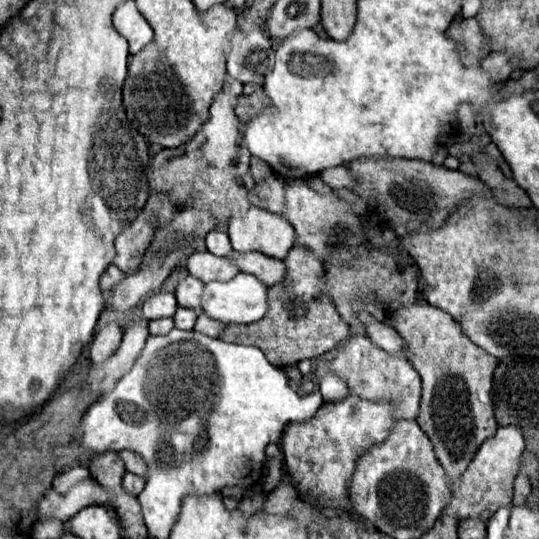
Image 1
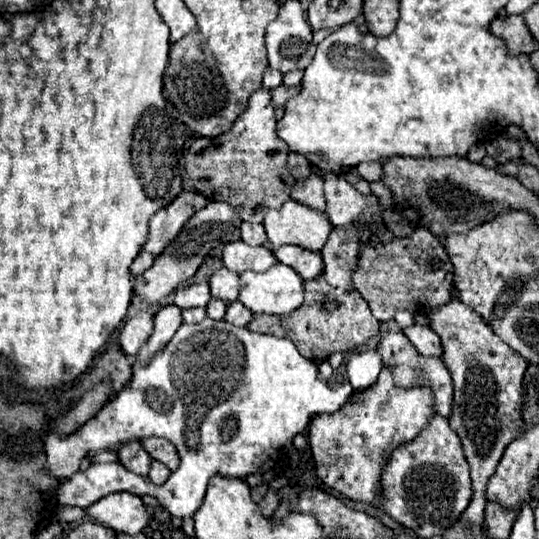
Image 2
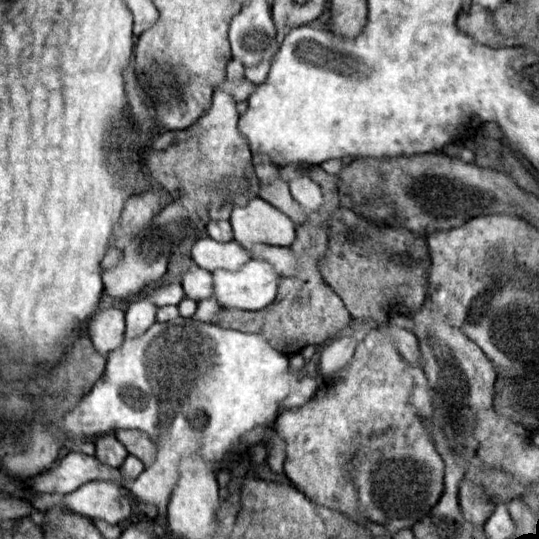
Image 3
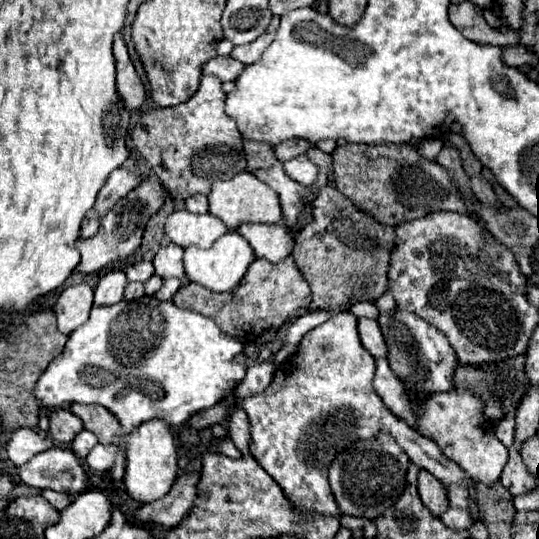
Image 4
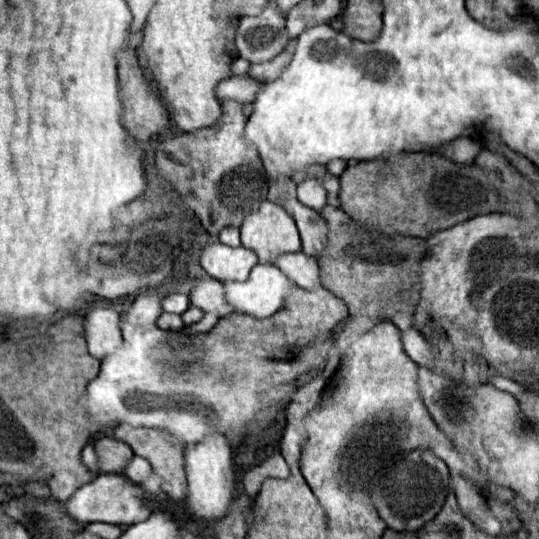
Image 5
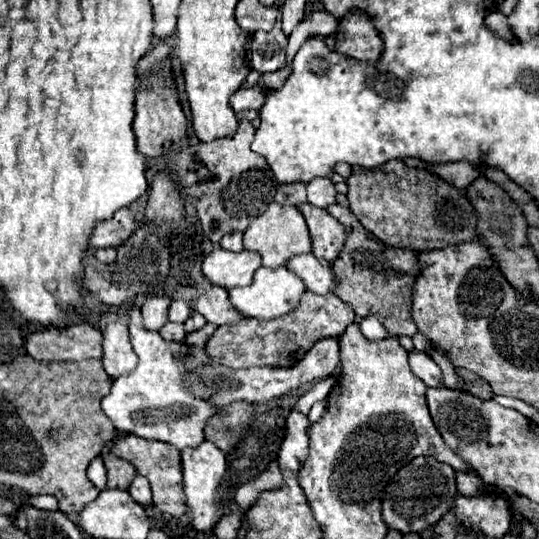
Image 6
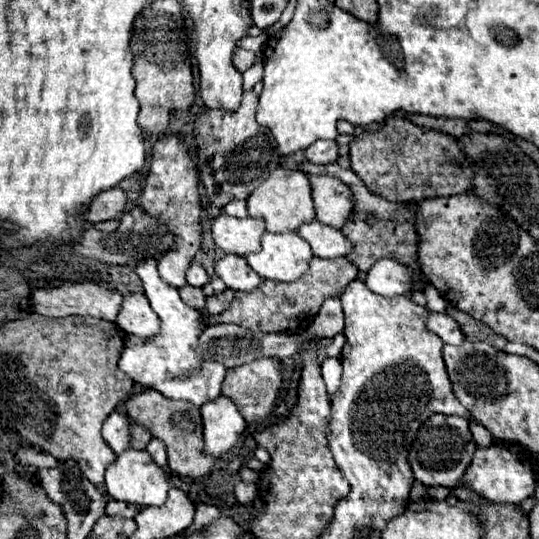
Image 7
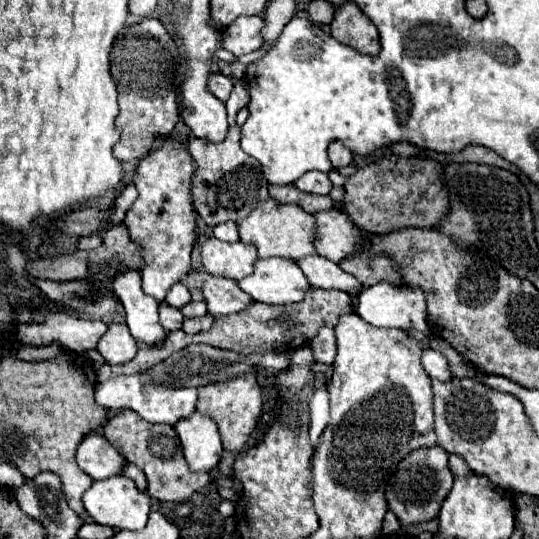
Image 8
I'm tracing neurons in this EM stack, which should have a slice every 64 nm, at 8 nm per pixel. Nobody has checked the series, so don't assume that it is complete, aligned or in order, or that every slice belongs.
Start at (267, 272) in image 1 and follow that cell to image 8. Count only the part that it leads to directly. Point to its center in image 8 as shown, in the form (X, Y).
(323, 273)

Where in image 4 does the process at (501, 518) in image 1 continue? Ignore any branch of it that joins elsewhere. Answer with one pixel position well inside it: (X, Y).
(454, 519)

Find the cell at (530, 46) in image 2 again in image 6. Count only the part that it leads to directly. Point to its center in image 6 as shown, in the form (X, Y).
(498, 25)

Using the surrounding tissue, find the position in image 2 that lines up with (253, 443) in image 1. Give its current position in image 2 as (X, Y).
(281, 435)

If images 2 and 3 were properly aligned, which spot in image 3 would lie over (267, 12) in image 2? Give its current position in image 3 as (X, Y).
(230, 6)

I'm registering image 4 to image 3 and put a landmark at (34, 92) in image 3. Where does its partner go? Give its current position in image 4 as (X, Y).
(30, 65)

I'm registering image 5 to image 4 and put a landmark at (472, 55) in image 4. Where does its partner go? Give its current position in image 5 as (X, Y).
(494, 46)

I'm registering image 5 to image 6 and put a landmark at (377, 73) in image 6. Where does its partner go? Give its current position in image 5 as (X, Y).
(378, 56)

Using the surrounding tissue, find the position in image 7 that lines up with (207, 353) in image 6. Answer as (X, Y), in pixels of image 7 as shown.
(228, 316)

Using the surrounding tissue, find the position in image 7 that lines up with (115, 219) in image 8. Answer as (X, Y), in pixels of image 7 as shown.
(126, 203)

